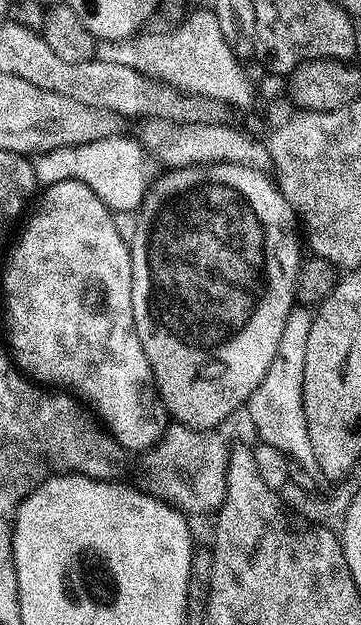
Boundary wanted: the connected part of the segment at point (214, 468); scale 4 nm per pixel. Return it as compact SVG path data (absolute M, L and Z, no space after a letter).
M169 422L162 438L143 452L139 480L143 490L189 517L211 516L219 511L226 497L226 469L230 450L230 443L220 433L216 429L200 431L197 427Z

